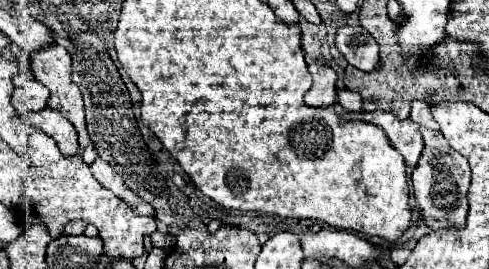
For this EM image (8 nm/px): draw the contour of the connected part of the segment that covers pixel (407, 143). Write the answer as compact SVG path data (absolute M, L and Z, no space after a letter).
M339 109L339 113L343 113L343 119L359 119L381 127L389 143L397 151L403 151L403 157L419 157L423 151L423 137L419 133L419 125L413 123L411 119L399 119L393 113L381 111L381 109L357 111L357 113Z

